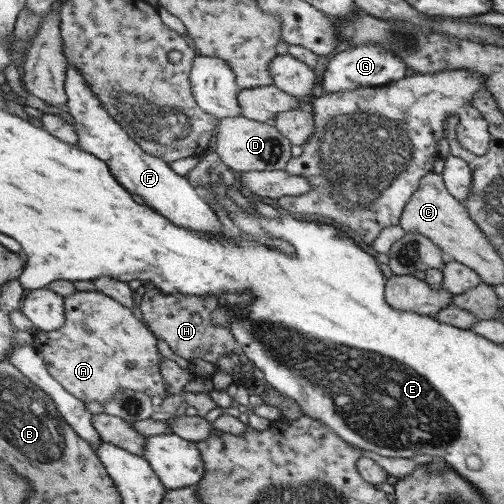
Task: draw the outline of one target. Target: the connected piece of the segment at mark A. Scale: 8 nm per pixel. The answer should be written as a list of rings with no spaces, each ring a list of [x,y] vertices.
[[[75,291],[64,298],[66,306],[66,324],[59,331],[38,330],[34,345],[43,353],[49,372],[70,393],[84,401],[94,400],[102,406],[119,392],[119,389],[131,389],[146,392],[151,396],[167,396],[167,380],[164,380],[161,363],[163,356],[157,348],[158,337],[147,324],[137,320],[128,306],[121,304],[112,296],[99,291]]]

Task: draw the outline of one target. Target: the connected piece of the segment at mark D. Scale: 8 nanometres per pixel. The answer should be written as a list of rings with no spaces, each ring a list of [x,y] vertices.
[[[243,115],[222,118],[216,131],[214,149],[230,169],[251,171],[283,171],[293,158],[293,143],[273,123],[245,118]]]

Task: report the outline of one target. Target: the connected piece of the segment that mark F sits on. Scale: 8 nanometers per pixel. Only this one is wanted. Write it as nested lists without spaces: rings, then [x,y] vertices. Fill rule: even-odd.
[[[70,66],[67,71],[66,93],[69,102],[66,110],[74,120],[74,127],[79,133],[80,148],[85,152],[91,152],[95,156],[104,160],[117,180],[123,184],[129,192],[138,197],[147,205],[151,205],[163,216],[167,216],[181,228],[191,229],[197,233],[213,235],[219,237],[223,232],[223,224],[215,210],[205,202],[200,189],[191,186],[185,175],[177,174],[169,162],[161,157],[153,156],[152,153],[145,152],[145,149],[133,140],[132,136],[116,121],[103,101],[93,93],[93,88],[85,80],[80,69]]]

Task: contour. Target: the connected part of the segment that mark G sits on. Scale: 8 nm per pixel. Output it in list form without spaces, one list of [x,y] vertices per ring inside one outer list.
[[[358,44],[337,53],[331,59],[321,74],[321,86],[325,93],[337,93],[355,90],[362,87],[379,87],[389,85],[395,80],[401,80],[408,71],[401,61],[376,44]]]

